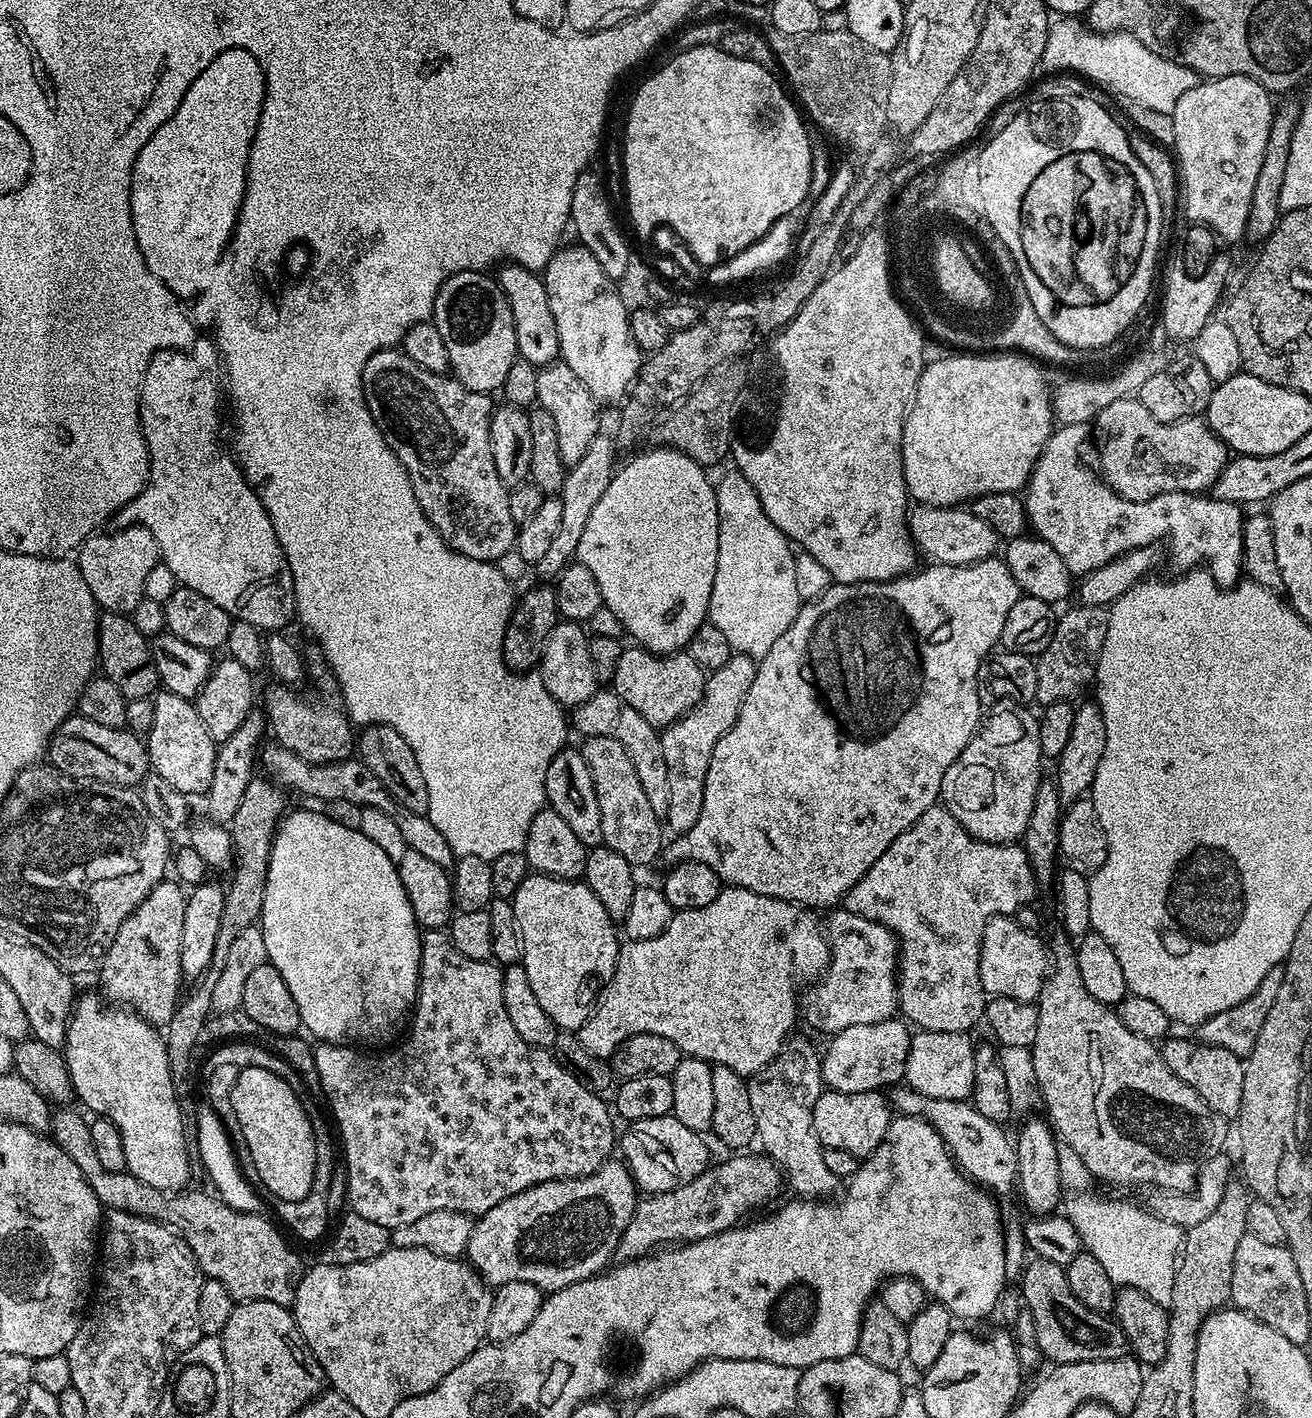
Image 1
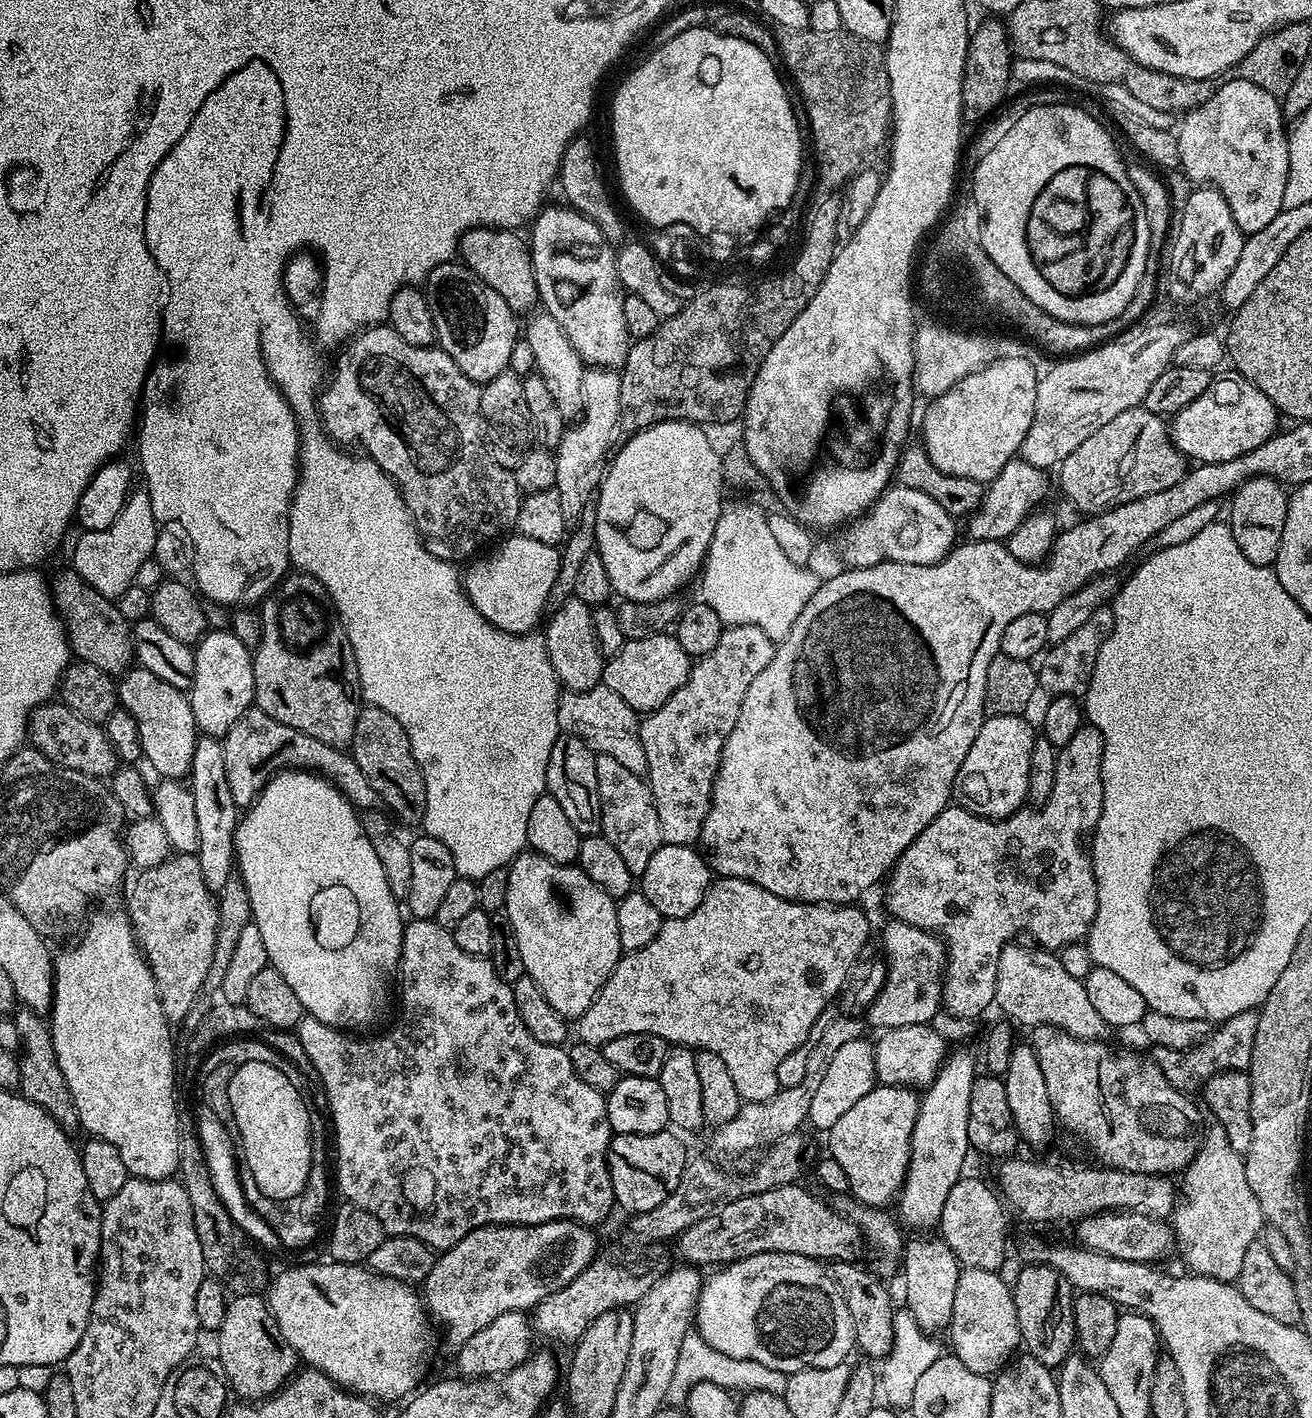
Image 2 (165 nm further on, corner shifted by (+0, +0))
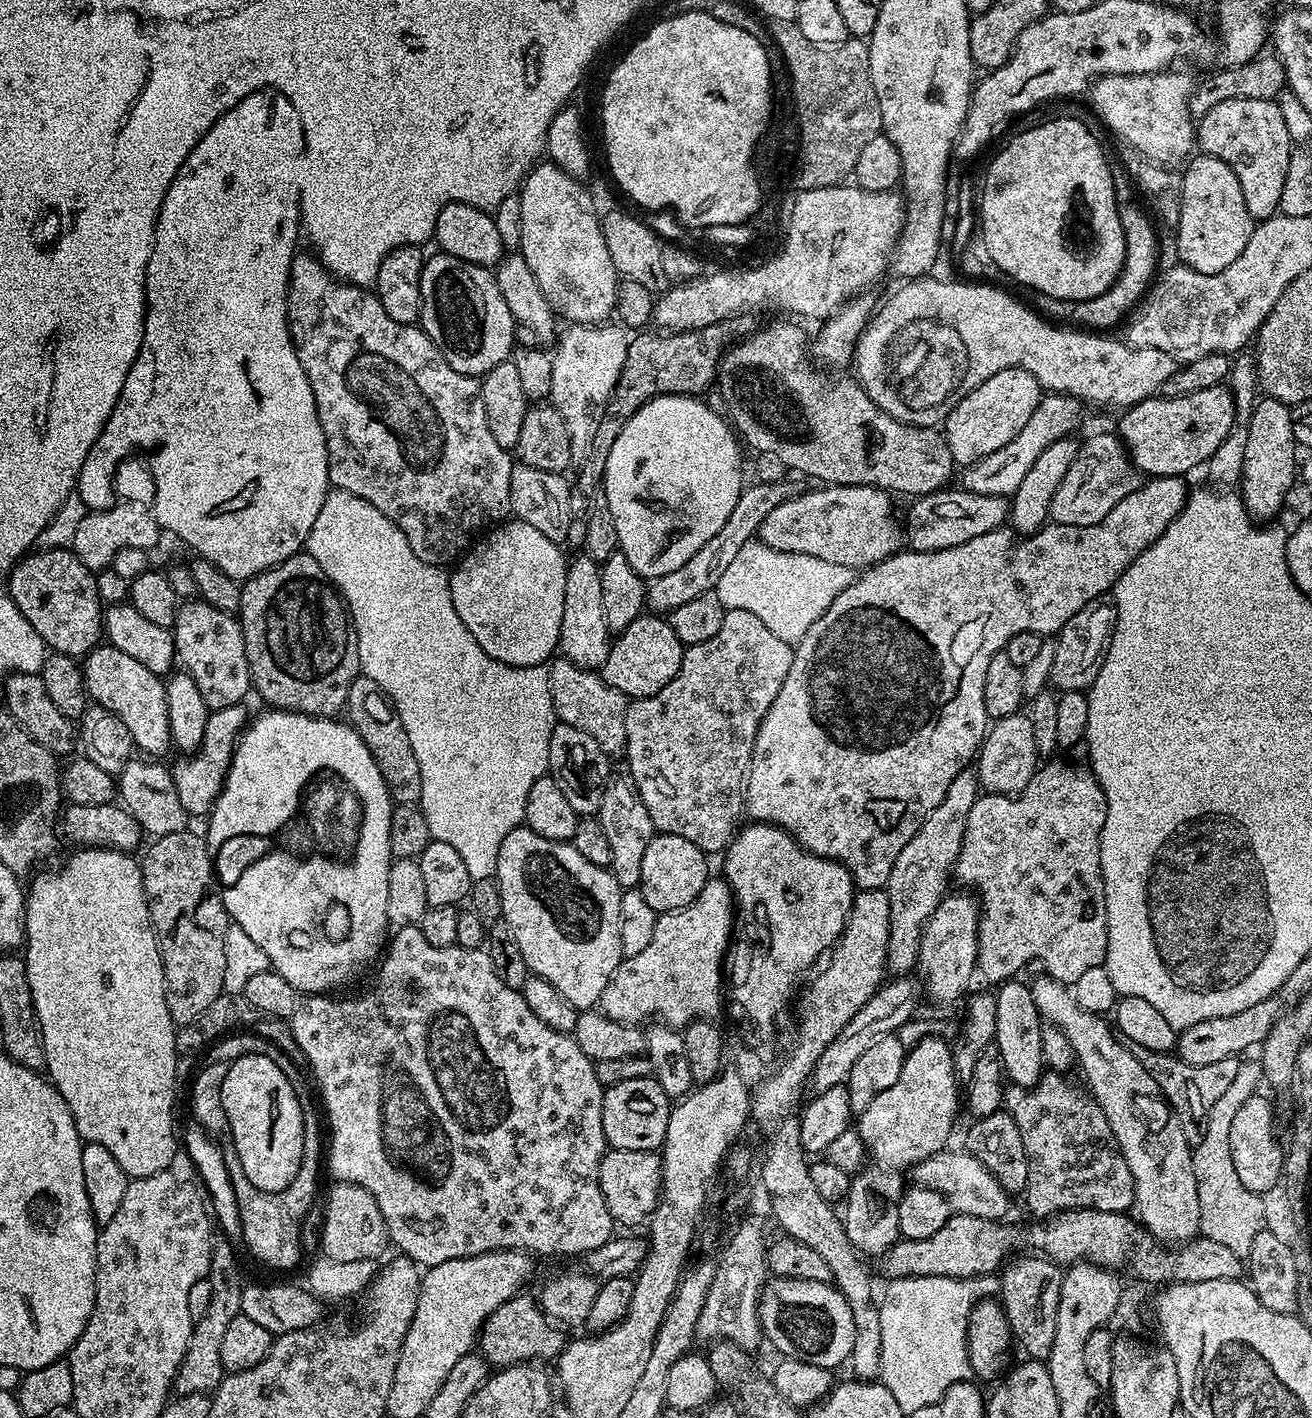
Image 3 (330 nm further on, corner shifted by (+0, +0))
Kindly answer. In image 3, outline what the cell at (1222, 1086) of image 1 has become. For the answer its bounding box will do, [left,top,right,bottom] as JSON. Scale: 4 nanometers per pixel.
[1230,1094,1284,1194]

